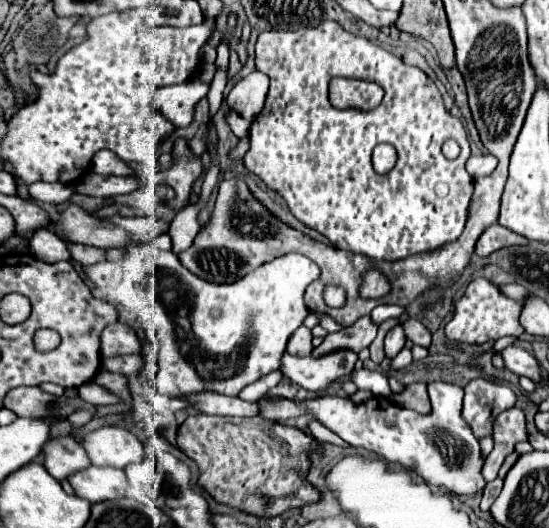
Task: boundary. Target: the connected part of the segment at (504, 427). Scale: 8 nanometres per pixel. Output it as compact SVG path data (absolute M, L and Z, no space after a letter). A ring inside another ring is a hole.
M510 408L502 412L494 422L494 450L488 454L482 470L486 482L498 476L498 470L504 464L506 456L512 454L516 442L522 442L522 440L528 440L524 412L520 408Z

